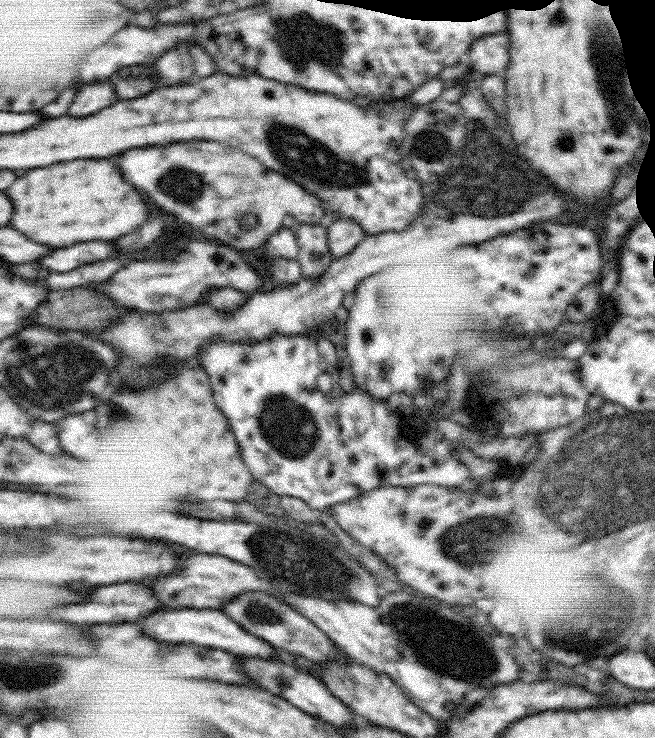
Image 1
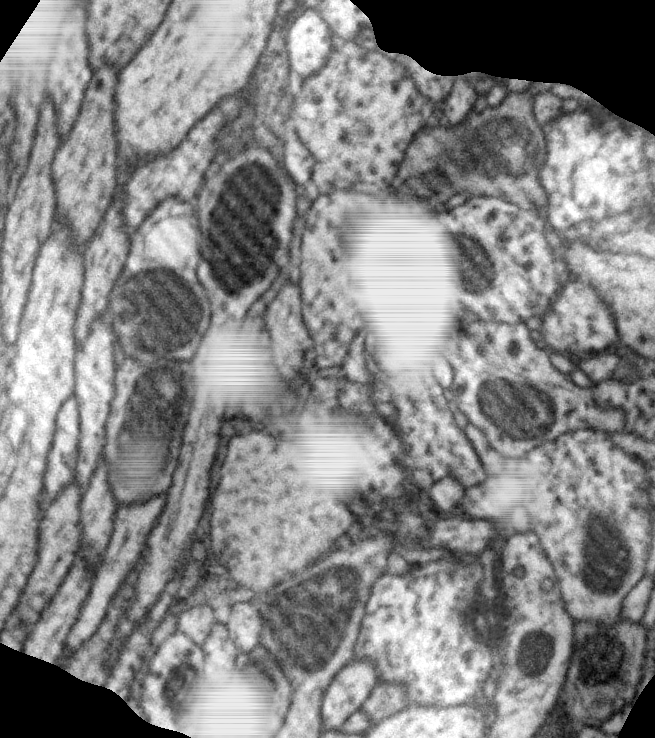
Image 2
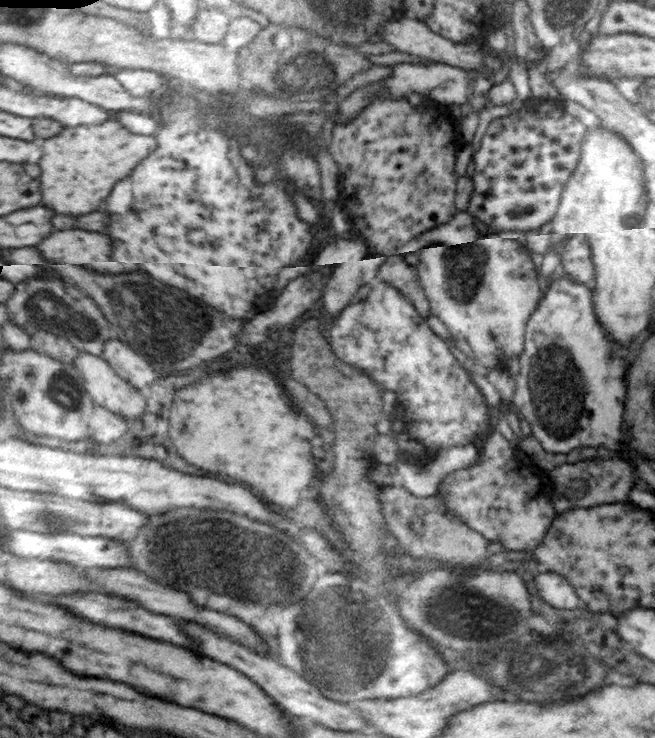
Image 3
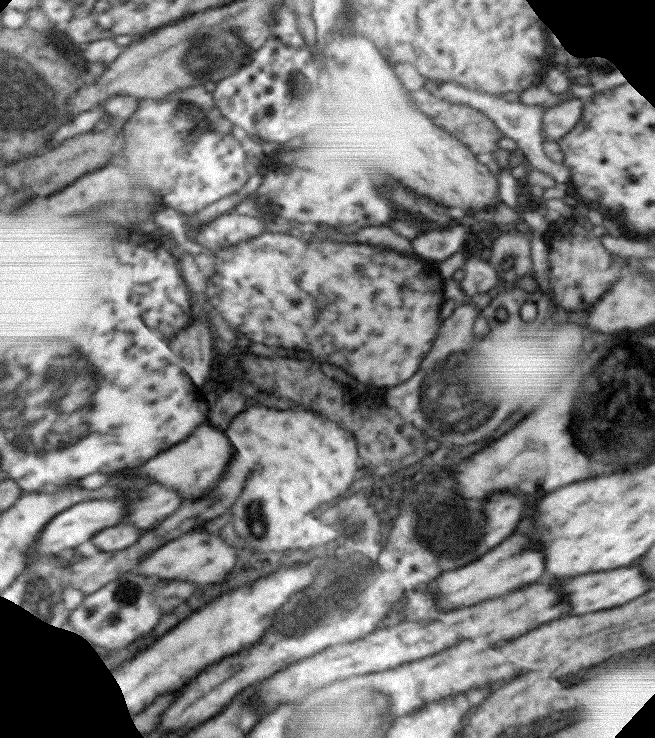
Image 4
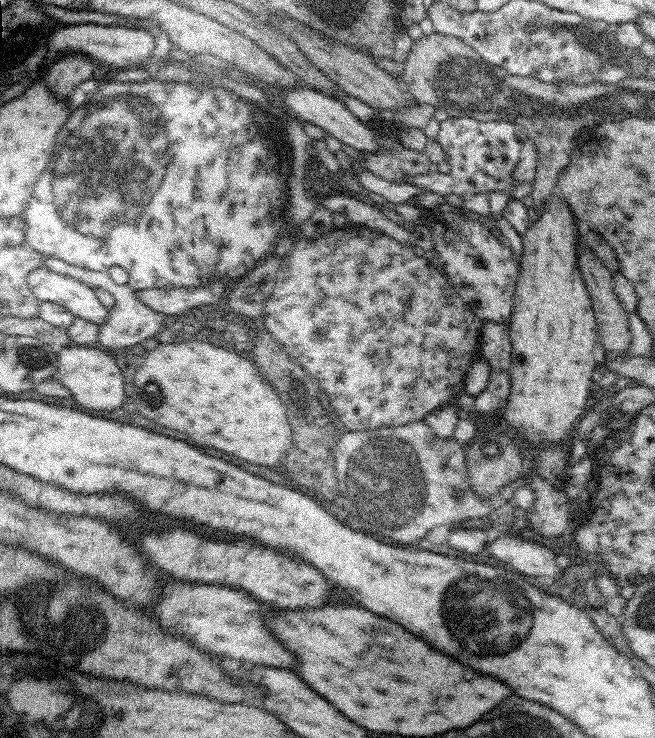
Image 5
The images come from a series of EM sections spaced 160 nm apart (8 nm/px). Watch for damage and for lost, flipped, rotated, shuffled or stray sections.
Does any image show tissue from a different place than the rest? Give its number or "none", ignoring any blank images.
none

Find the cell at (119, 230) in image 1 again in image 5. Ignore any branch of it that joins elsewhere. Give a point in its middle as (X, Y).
(23, 141)

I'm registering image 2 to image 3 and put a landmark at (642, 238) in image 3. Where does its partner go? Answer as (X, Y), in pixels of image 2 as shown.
(637, 283)

